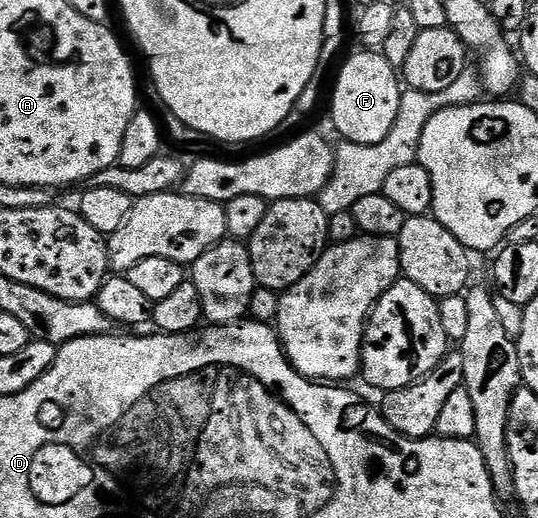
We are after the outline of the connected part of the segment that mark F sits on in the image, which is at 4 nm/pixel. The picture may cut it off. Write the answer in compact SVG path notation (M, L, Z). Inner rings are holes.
M362 49L359 52L359 55L352 56L342 68L337 68L338 80L334 83L334 96L330 99L330 115L334 118L335 129L342 134L341 138L345 142L376 145L384 141L384 137L392 133L392 125L396 125L404 87L400 82L399 72L392 65L388 65L381 53L374 49Z

